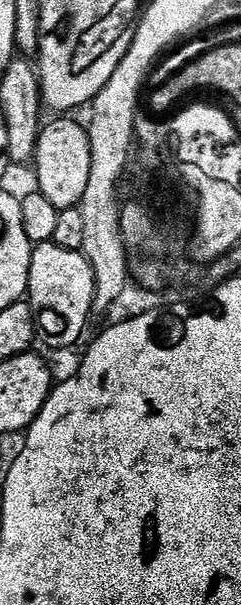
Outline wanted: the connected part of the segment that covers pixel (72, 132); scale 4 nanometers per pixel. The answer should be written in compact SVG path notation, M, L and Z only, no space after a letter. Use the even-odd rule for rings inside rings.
M55 117L52 123L42 124L39 139L36 142L33 168L39 178L37 189L49 202L64 211L70 207L78 207L85 197L85 189L89 186L89 169L91 168L91 136L89 131L74 123L71 117Z

